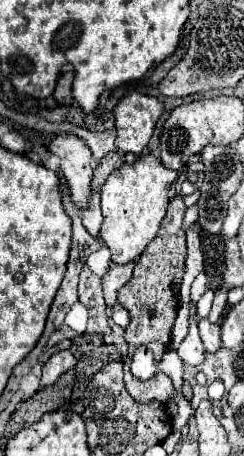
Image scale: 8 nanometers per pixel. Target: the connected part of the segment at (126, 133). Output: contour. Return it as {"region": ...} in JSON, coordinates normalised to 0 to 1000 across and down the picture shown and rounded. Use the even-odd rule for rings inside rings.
{"region":[[[570,200],[520,204],[471,230],[471,322],[496,336],[570,340],[619,305],[627,279],[668,248],[668,226]]]}

